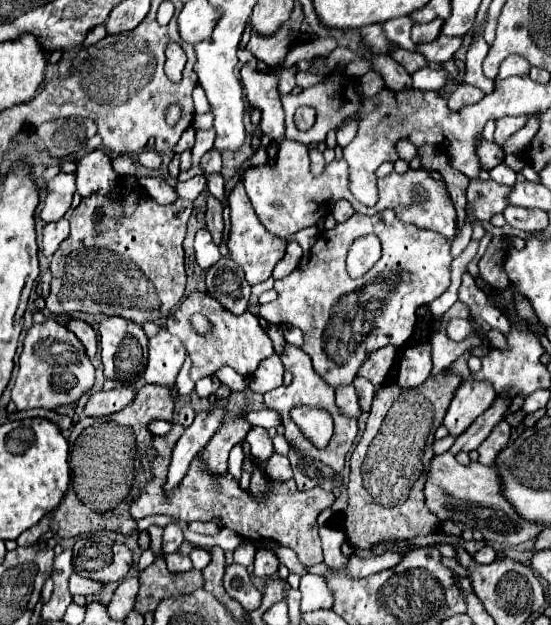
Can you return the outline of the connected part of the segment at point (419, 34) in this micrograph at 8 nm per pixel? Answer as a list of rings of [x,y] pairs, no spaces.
[[[436,18],[428,24],[416,24],[412,28],[412,42],[414,44],[422,44],[422,42],[432,42],[438,34],[440,34],[440,26],[442,26],[442,20]]]

